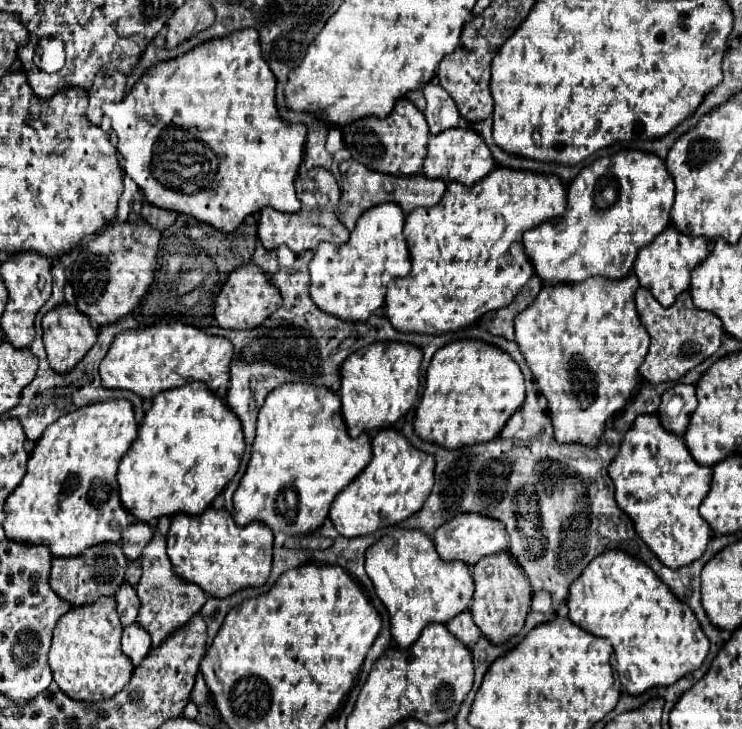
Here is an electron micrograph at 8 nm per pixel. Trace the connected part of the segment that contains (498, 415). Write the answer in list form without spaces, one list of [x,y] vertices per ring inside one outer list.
[[[458,339],[438,349],[426,371],[426,387],[416,409],[414,429],[426,441],[458,449],[494,439],[526,397],[518,363],[496,345]]]

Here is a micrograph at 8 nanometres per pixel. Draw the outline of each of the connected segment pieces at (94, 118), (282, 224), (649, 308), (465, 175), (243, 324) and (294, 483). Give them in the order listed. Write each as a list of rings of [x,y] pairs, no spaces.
[[[90,95],[90,105],[88,105],[86,115],[88,115],[88,119],[90,119],[94,125],[100,125],[100,119],[102,119],[102,111],[100,111],[100,107],[102,107],[102,99]]]
[[[314,167],[304,175],[298,175],[296,191],[302,203],[302,209],[298,213],[282,213],[272,207],[270,209],[264,207],[260,211],[258,237],[266,249],[276,249],[278,245],[286,243],[294,253],[300,253],[302,249],[316,249],[322,241],[330,241],[334,245],[348,241],[350,231],[340,223],[340,219],[336,219],[336,203],[340,201],[340,187],[328,169]]]
[[[640,287],[636,291],[636,307],[642,325],[650,333],[650,349],[640,365],[640,375],[648,383],[664,383],[664,381],[676,381],[686,371],[700,365],[706,357],[710,357],[722,343],[722,323],[712,315],[710,311],[700,311],[692,303],[690,291],[684,291],[678,295],[676,303],[672,307],[662,307],[648,289]]]
[[[456,127],[452,131],[442,131],[440,135],[430,137],[422,173],[426,177],[438,177],[444,181],[460,181],[464,185],[472,185],[480,181],[484,175],[488,175],[488,171],[492,171],[494,165],[494,157],[480,133],[468,127]]]
[[[254,263],[242,265],[228,275],[228,281],[222,285],[222,291],[216,299],[214,317],[216,323],[224,329],[252,329],[258,327],[266,317],[270,317],[282,303],[280,289],[272,285],[270,277]]]
[[[284,383],[272,389],[258,413],[256,439],[252,445],[252,459],[234,493],[234,519],[236,523],[262,521],[272,531],[284,531],[286,535],[312,533],[328,517],[334,497],[370,463],[372,443],[368,433],[350,437],[340,411],[340,397],[328,387],[312,383]]]

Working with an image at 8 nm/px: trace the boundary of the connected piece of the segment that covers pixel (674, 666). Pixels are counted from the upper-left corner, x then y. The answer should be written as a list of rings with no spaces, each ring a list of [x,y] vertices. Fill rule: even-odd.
[[[606,551],[592,559],[584,575],[570,587],[568,609],[568,617],[576,625],[610,639],[610,665],[612,669],[616,665],[622,687],[632,695],[656,685],[676,683],[680,677],[696,671],[710,649],[694,611],[680,603],[650,567],[624,555],[624,551]]]

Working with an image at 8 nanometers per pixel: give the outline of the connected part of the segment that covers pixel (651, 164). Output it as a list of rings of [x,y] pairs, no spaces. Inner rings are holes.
[[[624,149],[610,157],[600,157],[584,167],[568,187],[566,213],[548,219],[540,227],[524,233],[524,249],[534,263],[536,275],[544,283],[580,283],[590,275],[606,275],[620,279],[628,275],[638,255],[638,249],[650,243],[660,231],[670,225],[670,209],[674,199],[672,175],[664,167],[664,159],[656,153]]]

